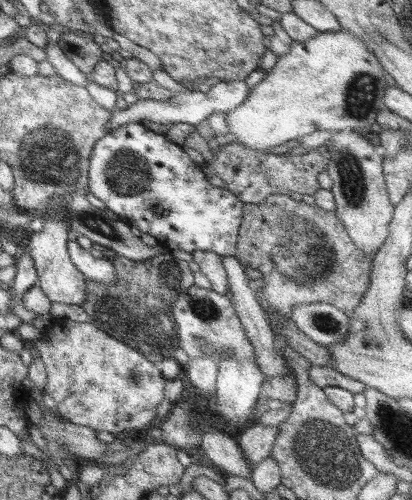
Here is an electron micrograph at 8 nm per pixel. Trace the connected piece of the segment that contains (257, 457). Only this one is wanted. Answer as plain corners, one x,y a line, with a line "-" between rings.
252,422
238,436
238,448
244,452
248,464
256,466
260,460
270,456
276,436
278,436
278,424
276,426
262,426
262,424

